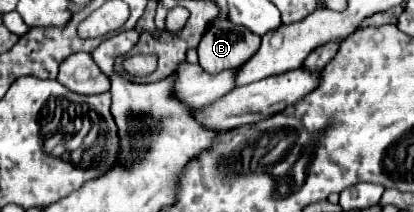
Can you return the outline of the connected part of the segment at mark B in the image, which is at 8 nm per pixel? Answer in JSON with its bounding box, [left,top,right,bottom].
[197,19,261,73]

